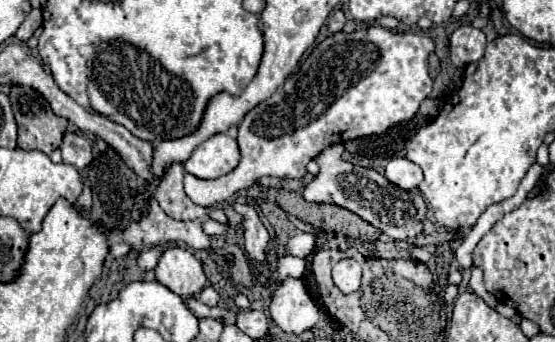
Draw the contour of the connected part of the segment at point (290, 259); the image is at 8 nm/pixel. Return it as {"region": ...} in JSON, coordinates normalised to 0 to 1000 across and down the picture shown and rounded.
{"region":[[[530,746],[508,751],[501,763],[501,816],[544,810],[548,787],[551,787],[551,757],[541,757],[541,751],[530,751]]]}

